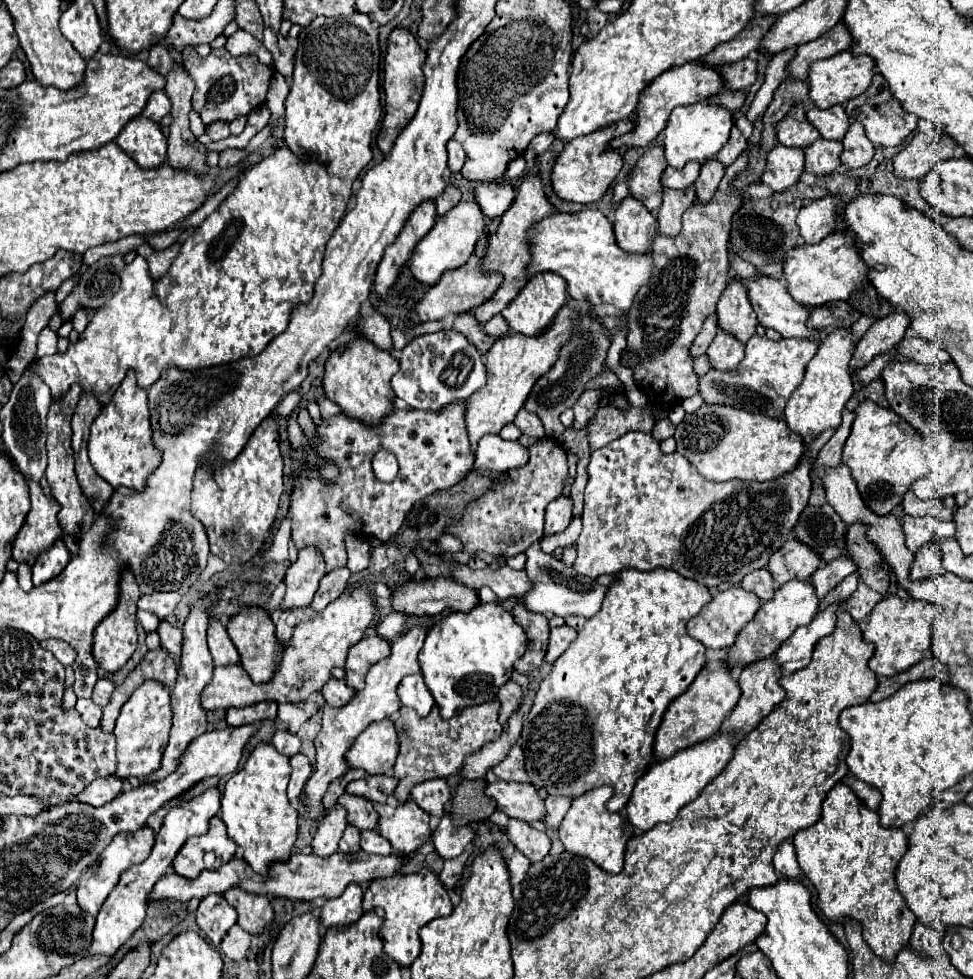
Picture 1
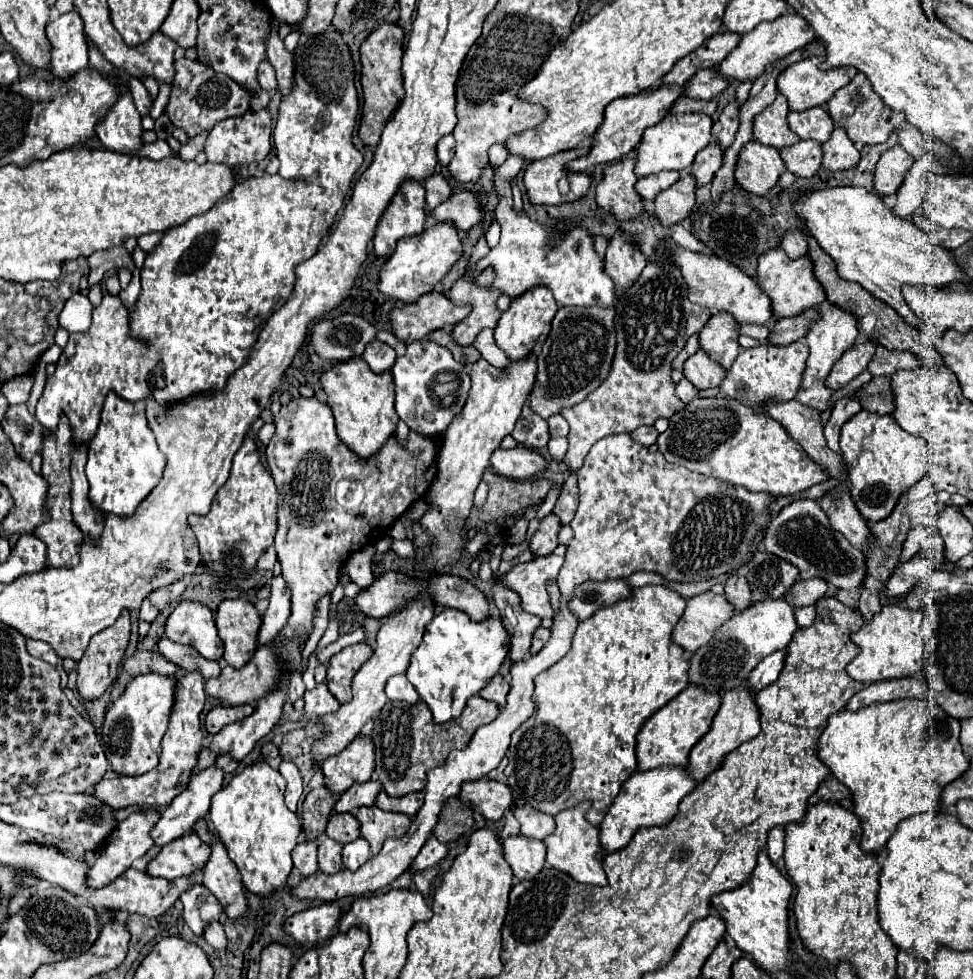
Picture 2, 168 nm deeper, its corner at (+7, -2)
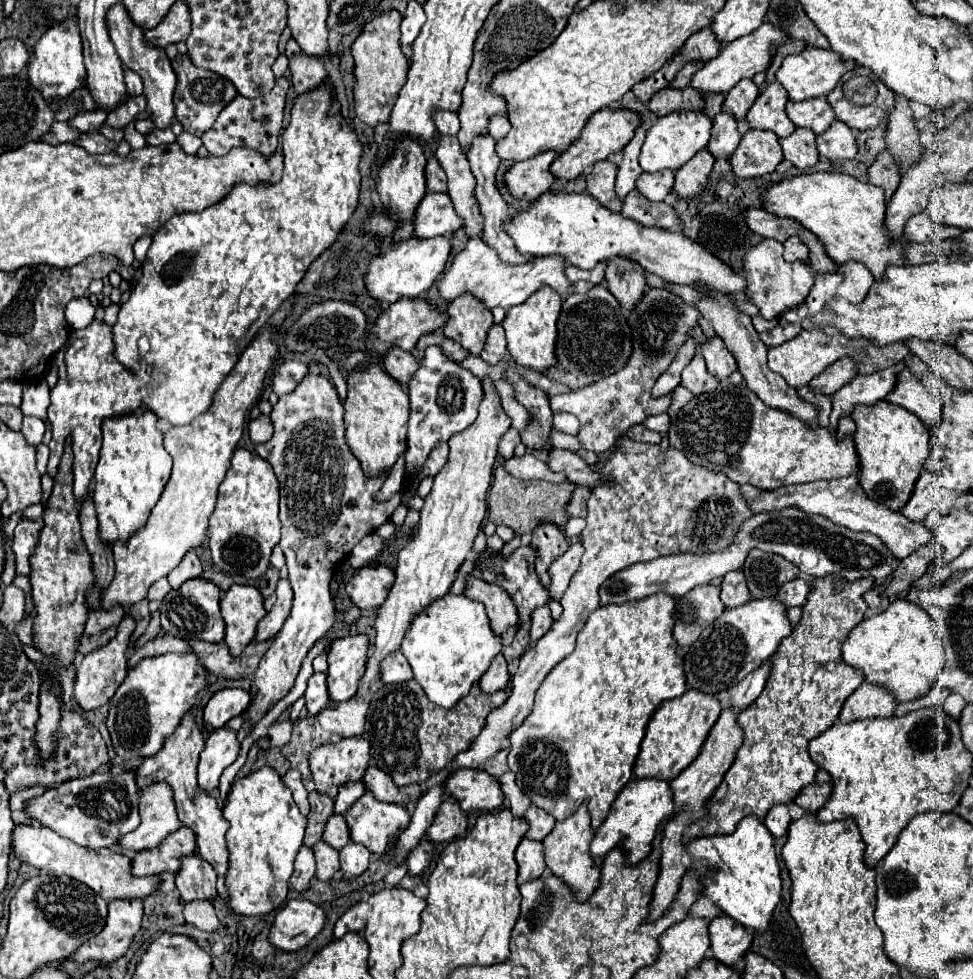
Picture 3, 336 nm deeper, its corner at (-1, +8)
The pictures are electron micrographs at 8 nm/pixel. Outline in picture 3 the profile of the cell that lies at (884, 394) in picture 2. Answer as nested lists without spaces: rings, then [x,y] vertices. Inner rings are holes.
[[[903,368],[903,372],[899,372],[897,384],[885,400],[897,406],[903,406],[905,410],[913,412],[921,420],[927,420],[931,426],[937,426],[941,420],[943,402],[931,400],[925,386],[911,374],[909,368]]]

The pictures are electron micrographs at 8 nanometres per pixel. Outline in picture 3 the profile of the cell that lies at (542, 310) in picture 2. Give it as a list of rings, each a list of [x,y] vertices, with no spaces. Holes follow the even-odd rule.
[[[539,288],[535,294],[531,294],[523,304],[513,306],[505,320],[505,336],[507,336],[507,348],[509,354],[515,358],[517,364],[525,368],[533,368],[539,372],[545,372],[551,364],[555,364],[555,338],[557,338],[557,318],[561,312],[561,296],[553,288]]]

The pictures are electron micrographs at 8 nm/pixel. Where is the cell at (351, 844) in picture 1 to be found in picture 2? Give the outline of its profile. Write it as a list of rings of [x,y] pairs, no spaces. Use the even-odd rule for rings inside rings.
[[[327,836],[317,838],[317,846],[319,846],[319,854],[317,854],[319,872],[337,874],[341,870],[341,846]]]

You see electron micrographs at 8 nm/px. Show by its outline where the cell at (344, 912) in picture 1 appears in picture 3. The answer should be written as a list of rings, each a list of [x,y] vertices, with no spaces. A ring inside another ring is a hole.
[[[305,898],[289,900],[279,914],[269,932],[269,942],[281,950],[293,952],[307,946],[327,922],[327,912]]]

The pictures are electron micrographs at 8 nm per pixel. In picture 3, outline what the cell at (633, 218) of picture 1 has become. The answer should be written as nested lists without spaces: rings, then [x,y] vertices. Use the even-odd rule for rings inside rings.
[[[611,258],[607,262],[605,278],[609,282],[609,292],[625,306],[631,308],[639,296],[645,292],[645,270],[629,258]]]

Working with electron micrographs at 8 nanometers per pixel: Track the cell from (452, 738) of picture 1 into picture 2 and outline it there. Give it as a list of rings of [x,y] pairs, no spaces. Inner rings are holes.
[[[471,696],[459,718],[445,724],[435,724],[431,710],[423,700],[413,706],[405,702],[387,702],[387,706],[383,706],[383,710],[373,718],[375,726],[371,734],[371,740],[375,744],[375,772],[383,784],[383,790],[393,798],[423,790],[427,772],[445,764],[451,750],[465,748],[473,732],[479,726],[493,722],[497,714],[499,708],[495,702],[487,702],[481,696]]]

